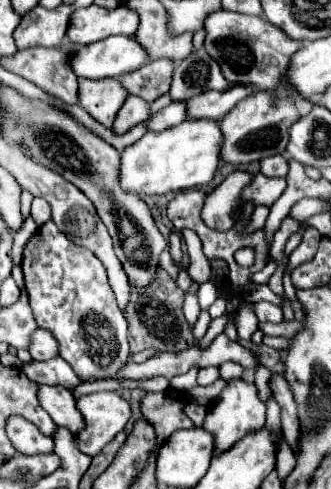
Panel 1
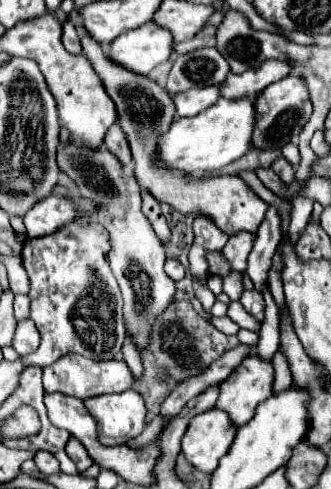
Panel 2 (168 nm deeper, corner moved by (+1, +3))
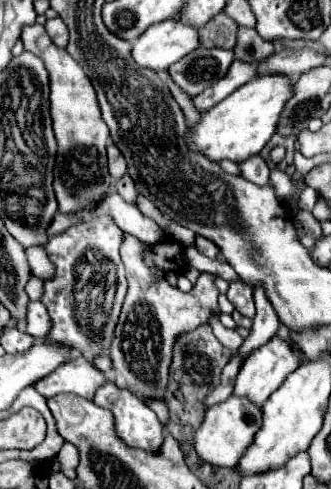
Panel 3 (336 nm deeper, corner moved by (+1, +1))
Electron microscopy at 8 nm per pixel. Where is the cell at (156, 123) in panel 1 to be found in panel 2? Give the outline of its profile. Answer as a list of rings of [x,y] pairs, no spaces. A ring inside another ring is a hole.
[[[219,86],[179,92],[179,94],[173,94],[171,100],[175,104],[177,116],[195,116],[219,100]]]

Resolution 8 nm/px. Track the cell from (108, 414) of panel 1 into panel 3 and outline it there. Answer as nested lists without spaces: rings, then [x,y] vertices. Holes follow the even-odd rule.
[[[105,382],[97,392],[95,392],[95,398],[93,398],[95,404],[111,410],[115,414],[115,430],[117,430],[117,436],[131,448],[141,448],[145,452],[157,452],[163,444],[163,426],[157,418],[157,414],[141,400],[137,398],[135,394],[127,392],[127,390],[121,390],[117,388],[113,382]]]

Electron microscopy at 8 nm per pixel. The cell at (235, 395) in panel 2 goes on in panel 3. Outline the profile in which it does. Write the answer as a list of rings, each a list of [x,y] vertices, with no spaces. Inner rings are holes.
[[[273,336],[267,344],[263,344],[261,348],[257,348],[255,352],[251,352],[243,364],[243,368],[237,374],[235,380],[235,392],[233,396],[247,396],[253,404],[263,406],[263,402],[283,384],[283,380],[297,370],[297,366],[301,364],[301,352],[297,348],[293,348],[287,340]]]

